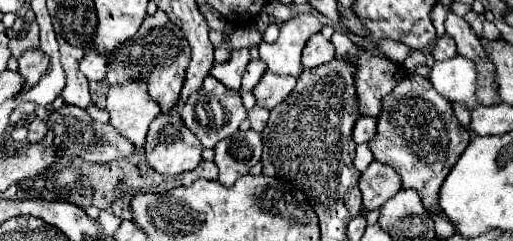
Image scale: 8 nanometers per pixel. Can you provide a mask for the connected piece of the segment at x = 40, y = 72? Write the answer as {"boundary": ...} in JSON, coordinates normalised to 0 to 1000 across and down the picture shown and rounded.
{"boundary":[[[72,195],[72,203],[53,203],[41,237],[37,237],[37,303],[49,328],[49,369],[60,369],[64,353],[72,353],[72,336],[88,311],[92,295],[92,228]]]}

